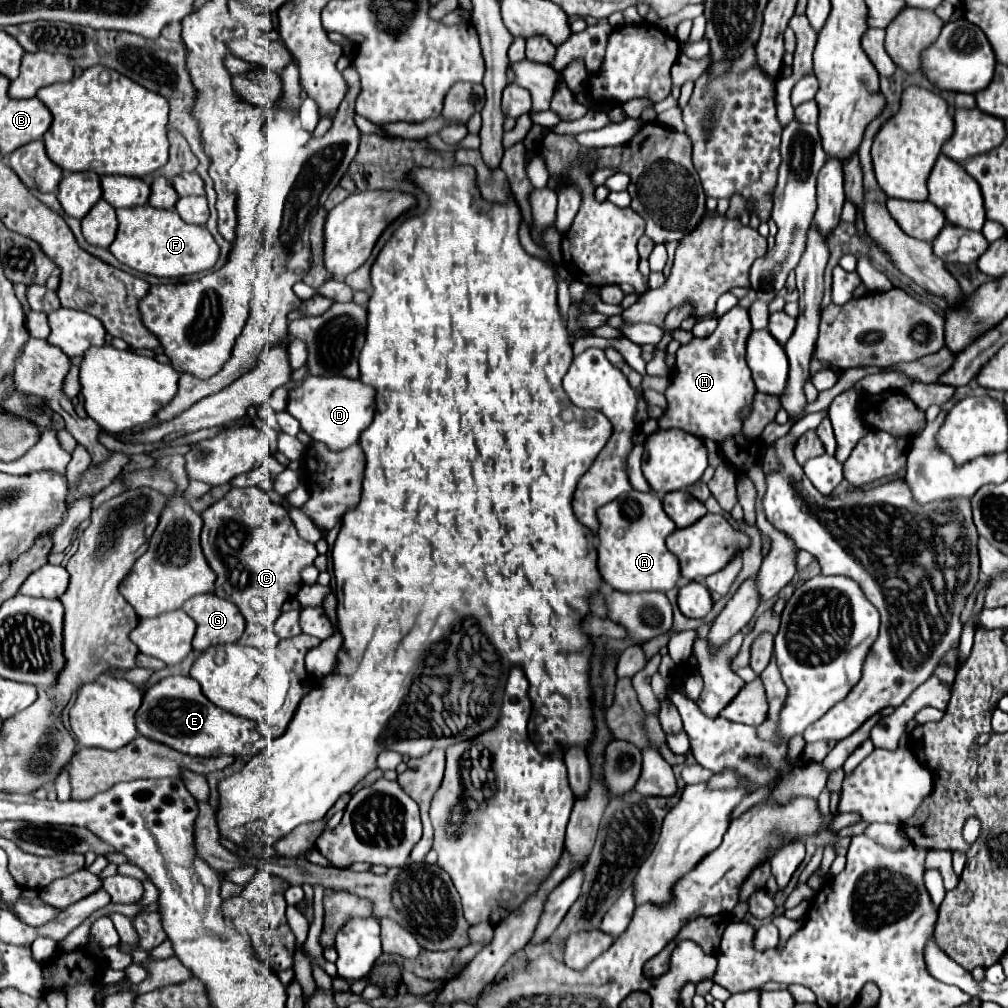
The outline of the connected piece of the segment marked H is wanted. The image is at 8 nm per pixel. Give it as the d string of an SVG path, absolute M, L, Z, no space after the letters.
M737 304L719 318L719 326L709 338L693 338L689 344L683 344L677 350L675 376L671 376L671 386L665 392L669 406L659 418L659 428L663 430L681 428L693 436L715 440L723 456L741 472L759 460L761 446L759 440L743 438L739 418L741 408L751 404L755 394L751 370L745 362L745 342L749 334L749 312Z

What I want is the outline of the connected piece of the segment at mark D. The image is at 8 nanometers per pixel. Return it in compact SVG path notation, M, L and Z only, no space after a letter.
M309 376L299 388L289 392L287 412L299 420L301 430L313 440L339 452L355 444L359 434L371 424L375 414L375 390L361 380L343 376Z

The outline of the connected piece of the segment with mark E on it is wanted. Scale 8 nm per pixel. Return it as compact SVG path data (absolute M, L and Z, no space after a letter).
M169 676L151 686L143 694L143 704L137 710L137 730L155 742L161 742L187 756L253 756L261 752L267 742L257 724L239 718L227 710L219 710L191 676Z

